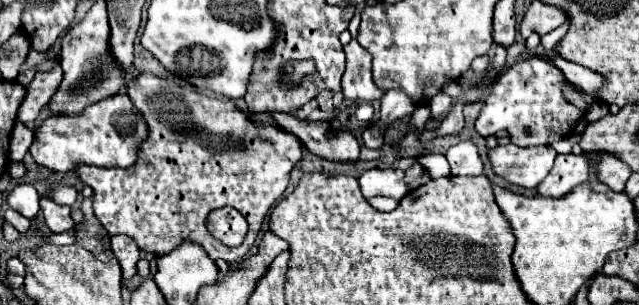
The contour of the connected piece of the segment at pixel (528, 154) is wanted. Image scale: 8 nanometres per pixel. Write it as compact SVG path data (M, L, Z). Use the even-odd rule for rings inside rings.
M508 144L490 150L488 156L498 176L504 176L512 184L534 188L550 172L556 152L552 146L520 148Z

